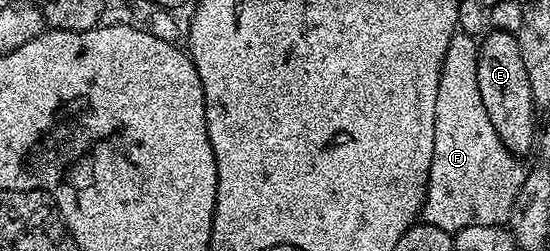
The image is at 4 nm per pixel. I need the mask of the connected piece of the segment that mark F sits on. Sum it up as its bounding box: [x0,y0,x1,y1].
[422,29,528,234]

